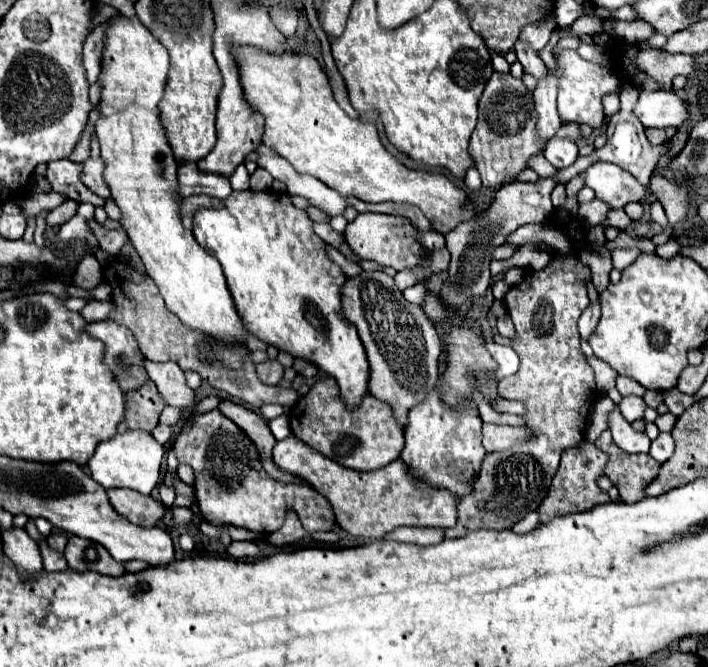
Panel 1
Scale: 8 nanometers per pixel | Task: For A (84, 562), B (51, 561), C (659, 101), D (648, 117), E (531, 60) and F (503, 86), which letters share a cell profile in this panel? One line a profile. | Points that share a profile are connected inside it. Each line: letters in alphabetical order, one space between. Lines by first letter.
A
B
C D
E
F

